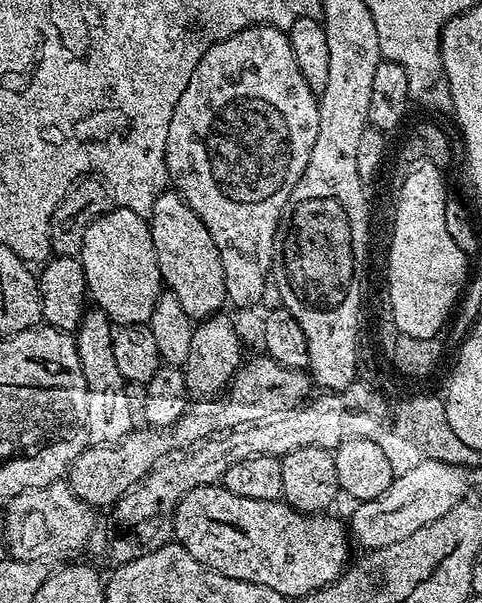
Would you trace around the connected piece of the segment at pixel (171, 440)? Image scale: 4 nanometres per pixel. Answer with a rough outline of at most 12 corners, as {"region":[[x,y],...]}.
{"region":[[259,355],[176,427],[91,444],[70,490],[113,506],[171,451],[311,396],[309,372]]}

